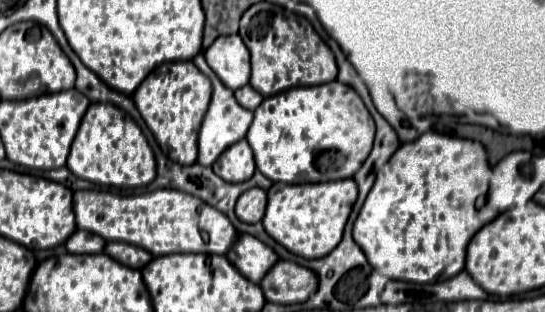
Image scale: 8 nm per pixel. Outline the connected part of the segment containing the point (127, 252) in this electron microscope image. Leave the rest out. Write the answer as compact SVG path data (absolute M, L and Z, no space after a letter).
M107 242L105 254L109 254L113 260L117 260L129 268L137 268L137 270L143 270L153 260L153 256L147 250L133 246L133 244L125 244L125 242Z

